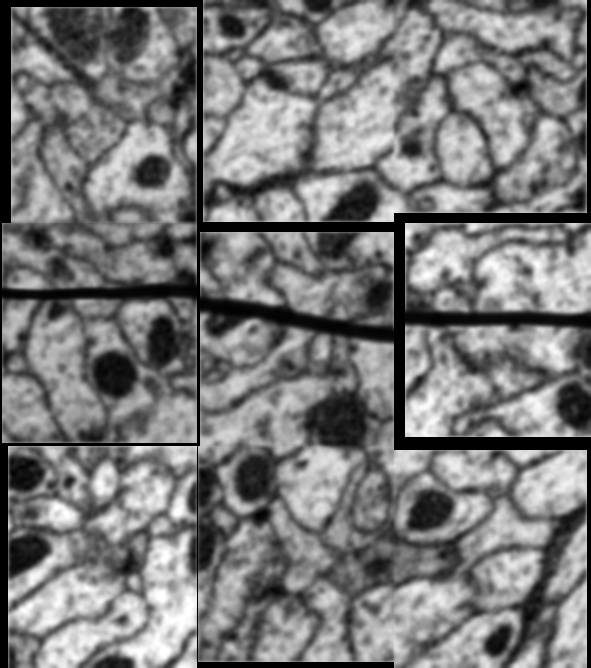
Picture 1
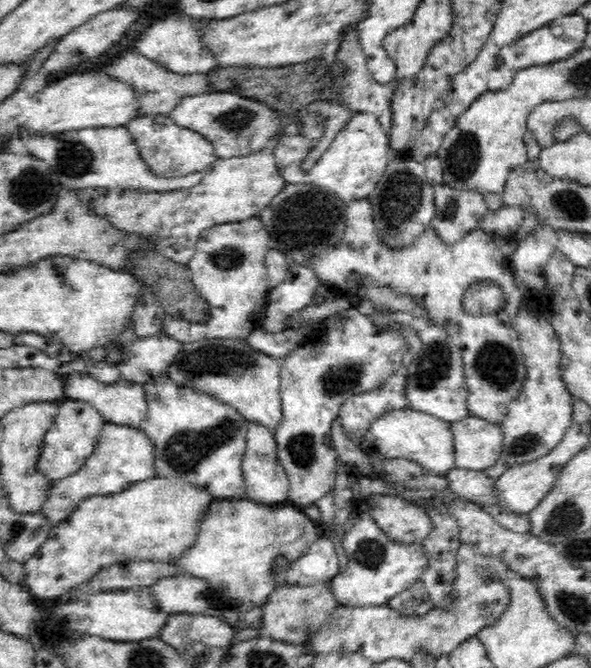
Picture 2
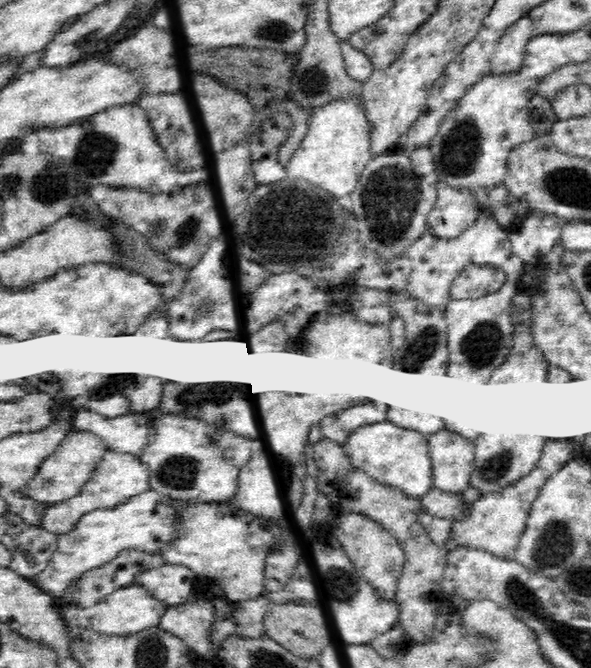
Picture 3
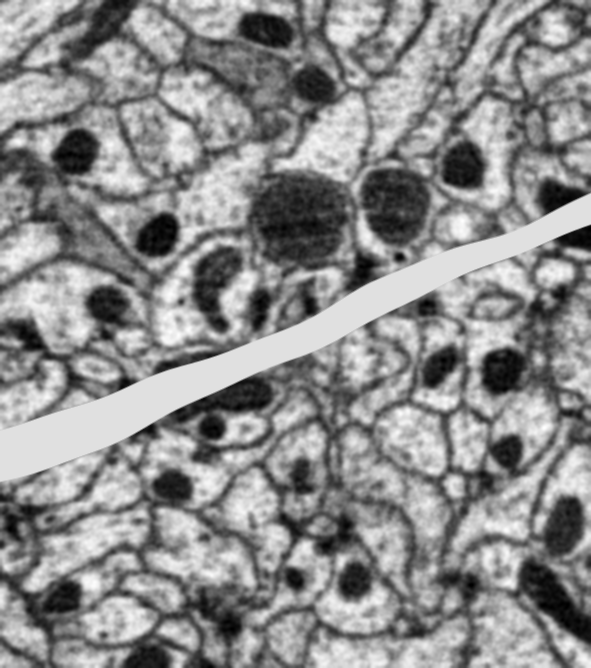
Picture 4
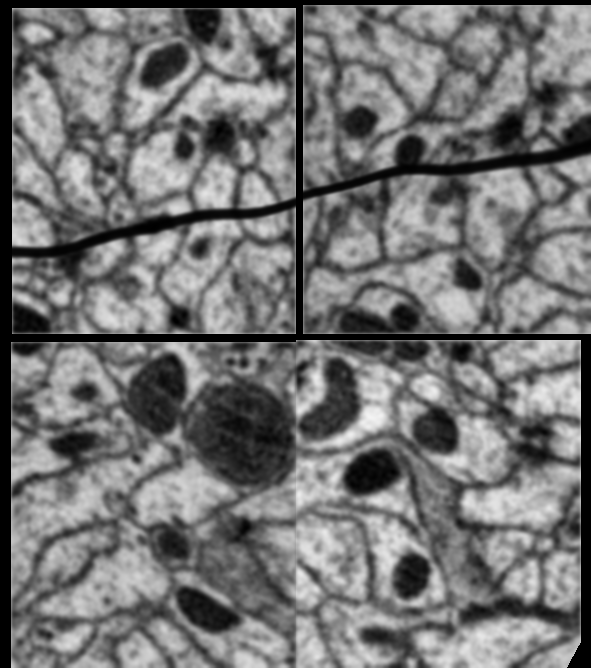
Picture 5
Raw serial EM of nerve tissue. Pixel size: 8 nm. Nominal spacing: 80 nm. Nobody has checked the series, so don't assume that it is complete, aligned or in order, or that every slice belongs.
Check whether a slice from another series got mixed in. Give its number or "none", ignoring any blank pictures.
none

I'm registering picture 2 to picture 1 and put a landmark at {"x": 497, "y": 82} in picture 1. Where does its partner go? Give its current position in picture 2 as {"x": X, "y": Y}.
{"x": 11, "y": 487}

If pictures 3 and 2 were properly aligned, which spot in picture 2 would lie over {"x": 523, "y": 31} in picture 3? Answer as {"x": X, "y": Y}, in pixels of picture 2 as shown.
{"x": 513, "y": 60}

